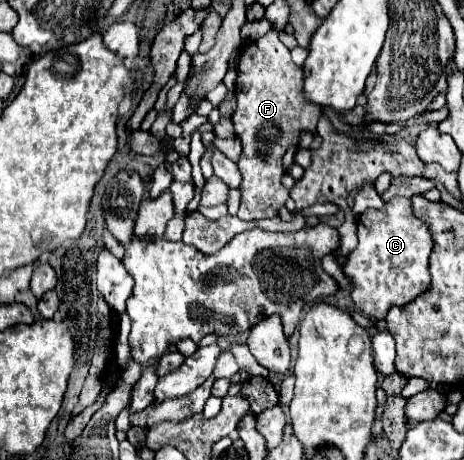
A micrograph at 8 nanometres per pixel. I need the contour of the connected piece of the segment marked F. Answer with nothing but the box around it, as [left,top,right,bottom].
[232,31,322,221]

